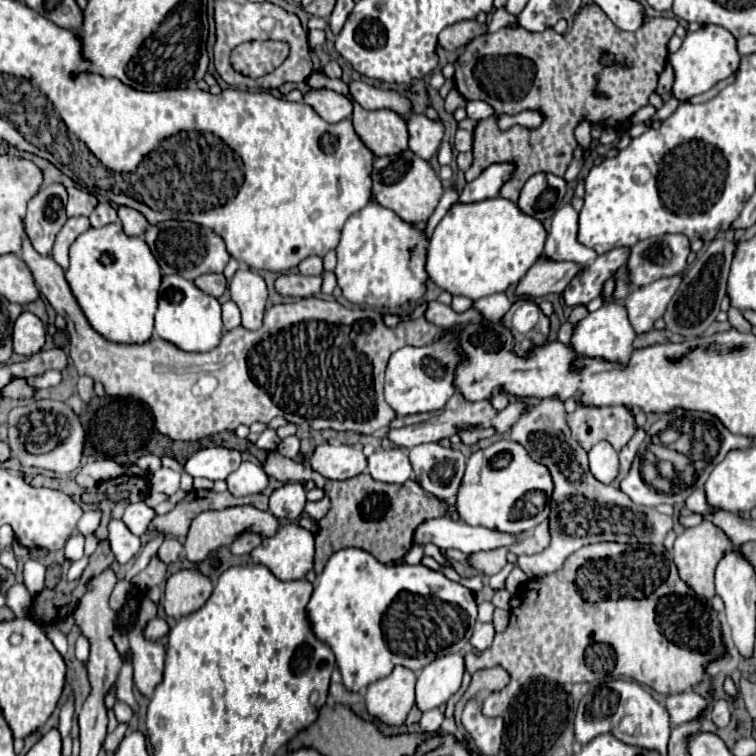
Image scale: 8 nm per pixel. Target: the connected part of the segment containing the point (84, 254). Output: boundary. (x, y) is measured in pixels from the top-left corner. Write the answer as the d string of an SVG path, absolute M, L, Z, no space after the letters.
M120 223L104 225L100 229L90 227L70 245L70 265L66 269L66 281L84 311L88 323L108 341L114 343L144 343L154 333L154 313L158 301L158 287L162 281L160 267L152 257L148 245L140 237L126 237Z

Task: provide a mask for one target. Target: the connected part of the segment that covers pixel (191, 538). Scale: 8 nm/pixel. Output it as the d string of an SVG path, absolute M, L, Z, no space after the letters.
M252 505L228 507L228 509L222 509L222 511L204 511L190 525L190 531L188 531L188 537L186 537L186 543L184 543L186 557L192 563L198 563L204 557L208 557L208 553L212 553L214 549L220 549L222 545L230 545L240 533L244 533L252 525L254 525L254 533L270 537L278 529L278 519L270 511L260 511L260 509L252 507Z

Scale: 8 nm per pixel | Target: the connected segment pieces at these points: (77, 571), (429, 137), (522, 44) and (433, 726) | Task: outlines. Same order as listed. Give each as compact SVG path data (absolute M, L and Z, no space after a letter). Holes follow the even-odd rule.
M82 557L82 559L74 561L74 563L70 565L68 573L66 573L66 579L68 579L68 581L76 581L76 579L82 575L82 571L84 571L86 565L88 565L88 557Z
M414 113L408 121L408 135L408 149L416 157L430 161L442 143L444 125L442 121L430 121L424 113Z
M586 3L578 11L574 25L564 35L556 33L554 29L532 33L520 25L514 25L514 27L502 27L496 33L484 33L480 37L474 37L454 63L454 69L456 69L454 83L456 83L456 89L464 95L464 99L486 101L488 105L494 107L496 115L504 115L504 113L518 115L520 111L526 111L526 109L538 109L544 115L544 123L538 129L526 129L522 125L514 125L508 131L496 131L498 133L496 137L484 137L484 121L480 121L478 127L474 129L474 147L472 147L474 163L466 171L466 181L474 181L490 163L516 161L518 169L512 181L508 181L504 189L500 191L500 197L516 203L522 185L534 173L544 171L544 173L554 173L558 177L564 177L574 157L574 149L576 149L574 129L580 121L594 121L594 123L602 123L602 127L608 125L618 129L640 107L648 105L648 97L656 91L658 77L666 65L668 41L674 35L676 27L678 27L676 19L646 15L642 27L636 33L628 33L612 25L612 21L608 21L606 13L596 3ZM604 53L614 57L614 63L610 67L604 67L600 63ZM596 89L608 89L608 95L600 93L598 97Z
M430 709L430 711L422 713L420 727L422 727L422 731L426 731L426 733L438 733L442 721L444 721L442 711L440 711L440 709Z

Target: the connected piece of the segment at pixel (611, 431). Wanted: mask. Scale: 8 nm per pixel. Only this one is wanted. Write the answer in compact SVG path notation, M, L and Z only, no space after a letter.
M578 405L574 413L566 413L566 425L572 439L586 451L600 441L608 441L616 451L620 451L638 429L634 417L624 405Z

